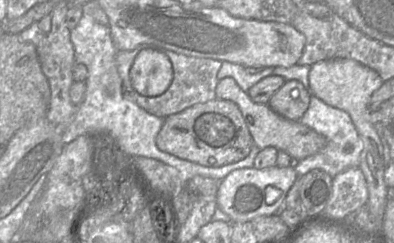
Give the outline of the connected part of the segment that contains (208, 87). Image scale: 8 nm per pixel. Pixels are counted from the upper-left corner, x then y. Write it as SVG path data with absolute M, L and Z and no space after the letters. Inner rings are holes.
M140 44L132 50L118 50L116 53L116 67L122 81L122 92L125 98L135 102L139 107L157 117L166 118L169 115L179 113L188 107L198 103L205 103L216 98L216 86L218 84L217 73L222 66L222 61L209 58L191 57L175 53L173 51L155 47L152 44ZM144 48L156 49L165 54L173 68L173 80L169 88L161 95L146 97L133 89L129 71L134 58Z

